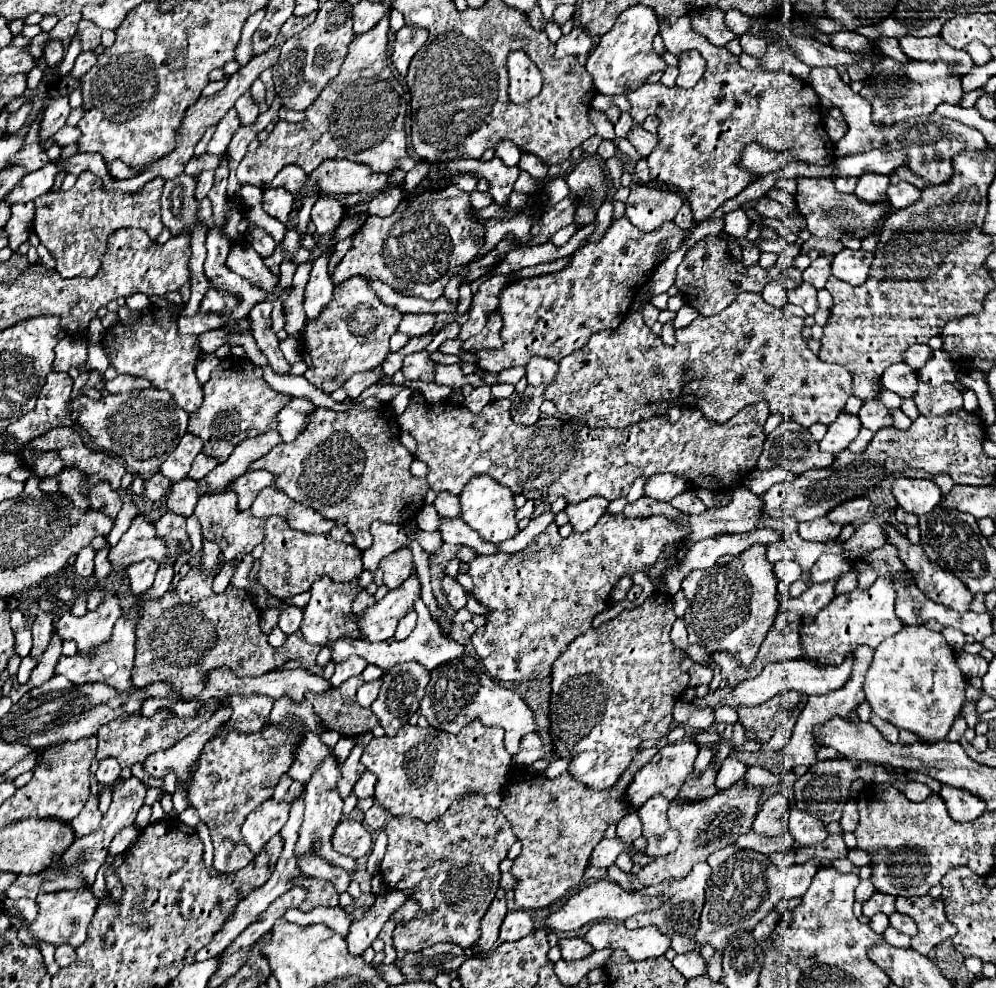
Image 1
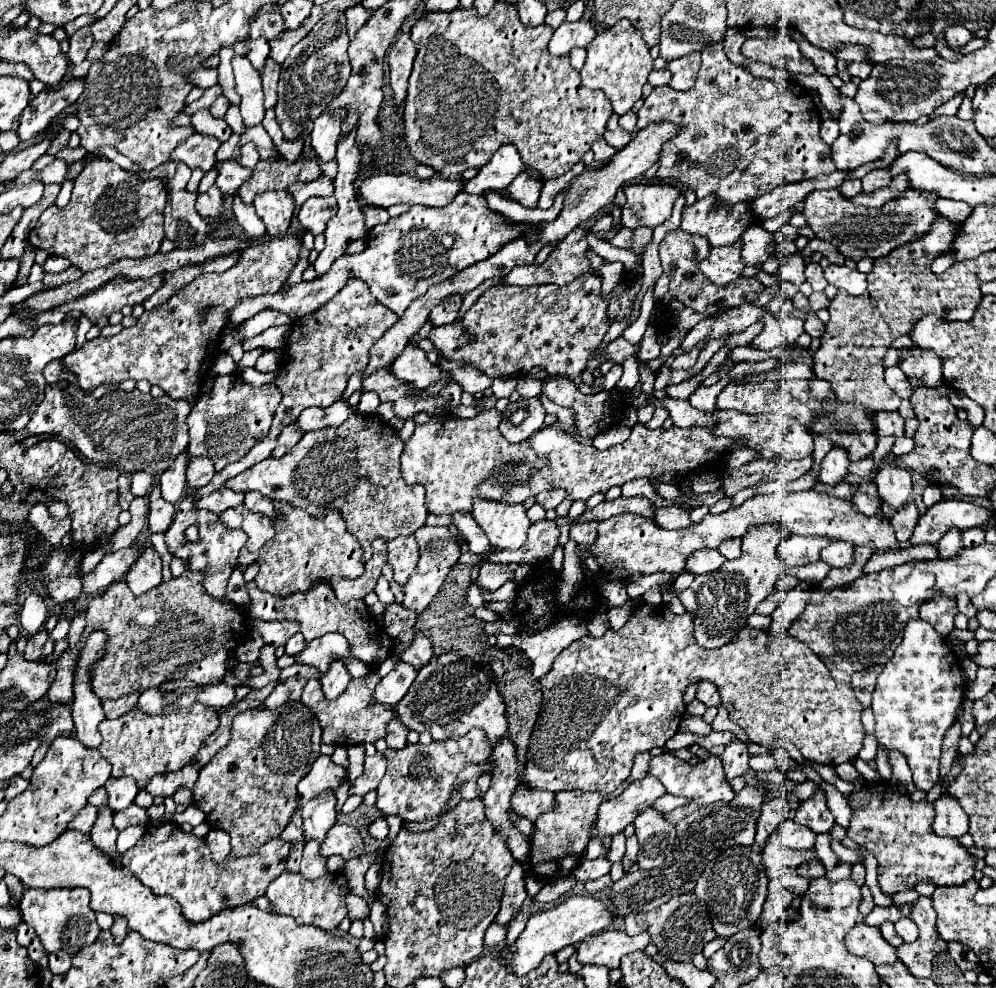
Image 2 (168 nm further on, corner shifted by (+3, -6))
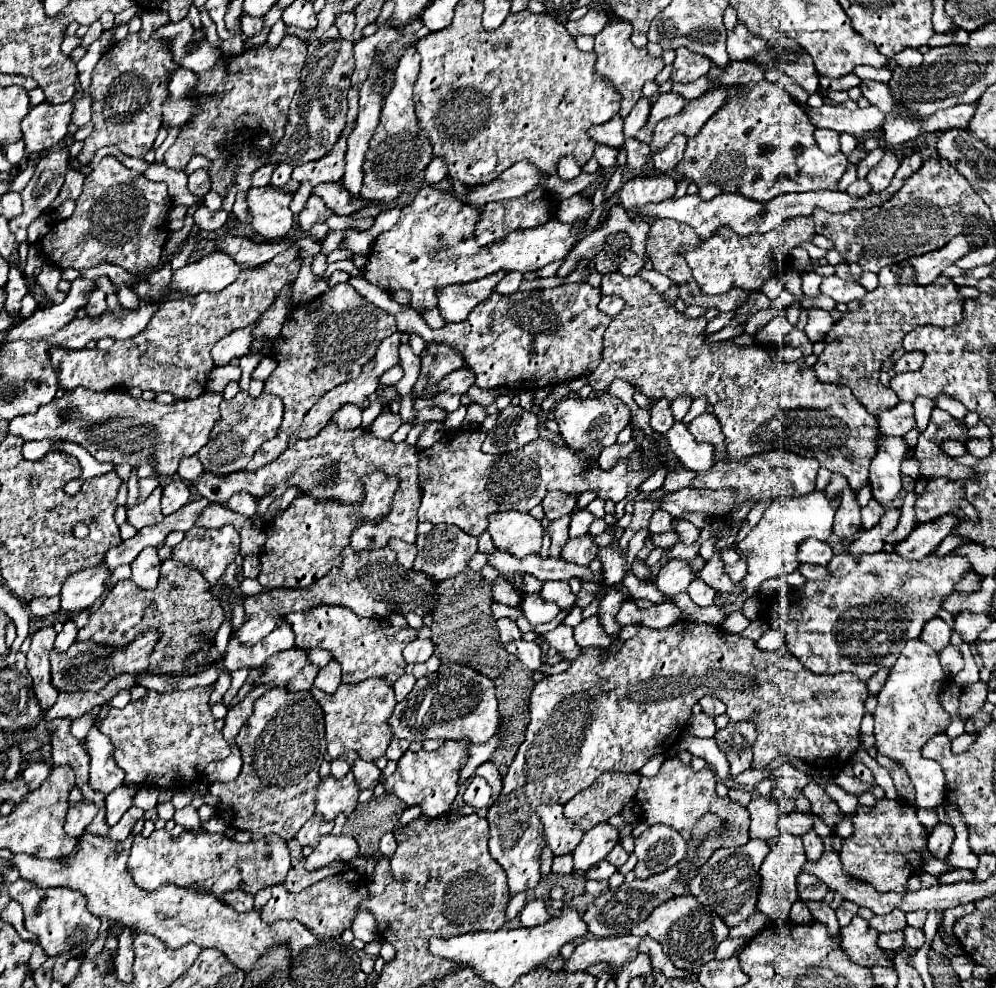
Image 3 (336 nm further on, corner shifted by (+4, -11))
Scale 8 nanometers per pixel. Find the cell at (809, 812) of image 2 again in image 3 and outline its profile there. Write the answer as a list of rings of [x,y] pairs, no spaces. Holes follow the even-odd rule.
[[[814,832],[804,834],[802,844],[804,844],[804,852],[806,852],[808,860],[812,860],[812,862],[820,860],[820,856],[824,852],[824,842],[822,842],[822,838],[818,834],[814,834]]]

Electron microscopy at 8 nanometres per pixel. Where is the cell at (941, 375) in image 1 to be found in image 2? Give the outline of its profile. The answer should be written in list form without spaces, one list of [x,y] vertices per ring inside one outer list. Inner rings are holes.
[[[903,349],[899,365],[909,377],[917,379],[925,387],[941,387],[945,383],[941,375],[941,359],[931,351]]]

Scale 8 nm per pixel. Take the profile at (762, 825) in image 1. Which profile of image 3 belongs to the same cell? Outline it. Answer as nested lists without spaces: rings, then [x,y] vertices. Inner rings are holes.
[[[752,798],[746,806],[750,814],[750,838],[762,838],[770,840],[778,834],[778,818],[780,818],[780,806],[770,798]]]

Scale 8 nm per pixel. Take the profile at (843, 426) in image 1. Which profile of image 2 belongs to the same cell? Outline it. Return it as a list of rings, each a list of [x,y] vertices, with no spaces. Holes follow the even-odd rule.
[[[831,447],[831,451],[825,455],[825,459],[821,461],[821,471],[819,471],[819,479],[827,485],[835,485],[839,483],[849,471],[849,457],[847,457],[847,449],[841,447]]]

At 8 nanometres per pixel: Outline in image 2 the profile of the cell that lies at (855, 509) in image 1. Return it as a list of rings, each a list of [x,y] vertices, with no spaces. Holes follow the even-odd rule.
[[[857,493],[853,495],[851,503],[855,505],[855,509],[863,515],[875,515],[877,513],[877,507],[879,507],[879,501],[871,495],[863,495],[863,493]]]

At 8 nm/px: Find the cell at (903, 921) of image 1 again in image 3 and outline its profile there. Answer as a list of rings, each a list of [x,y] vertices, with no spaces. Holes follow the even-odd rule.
[[[906,926],[904,934],[906,934],[906,944],[910,944],[912,948],[922,948],[924,946],[924,934],[922,934],[922,930]]]

